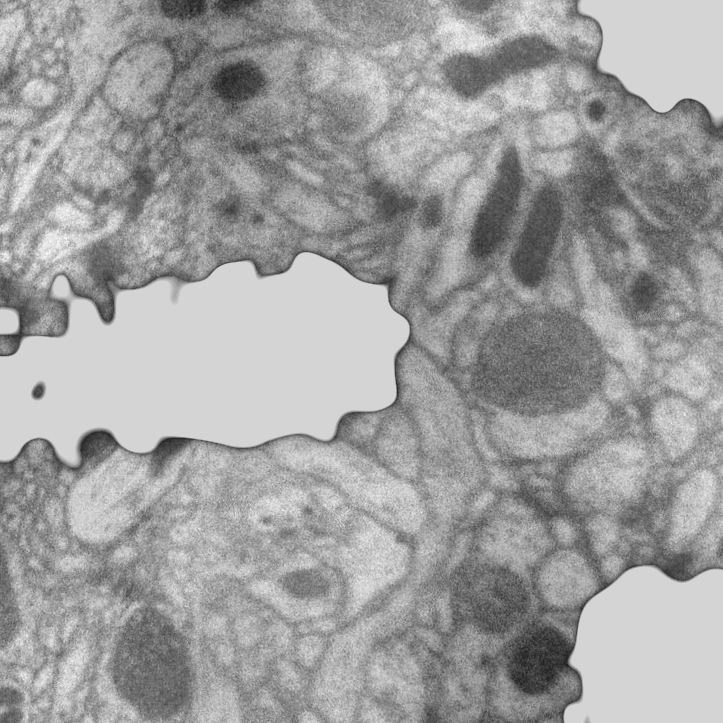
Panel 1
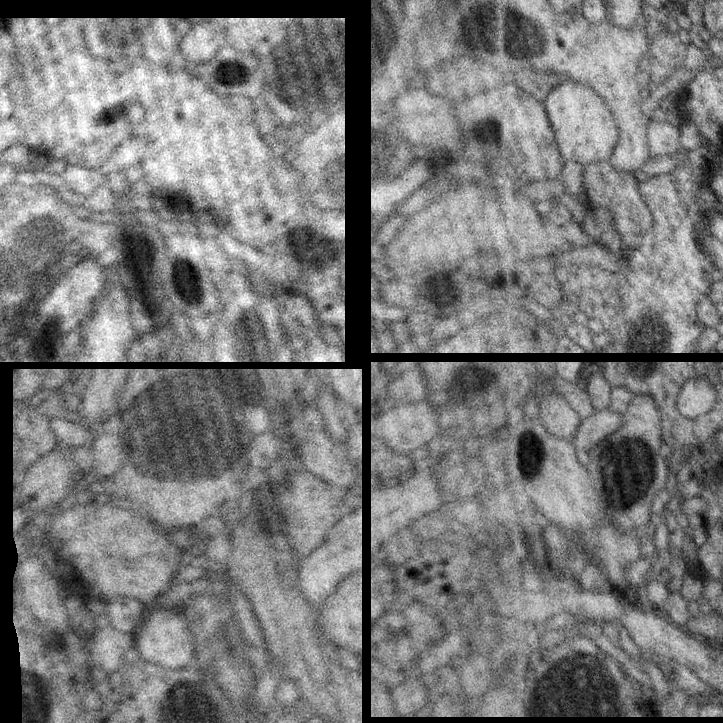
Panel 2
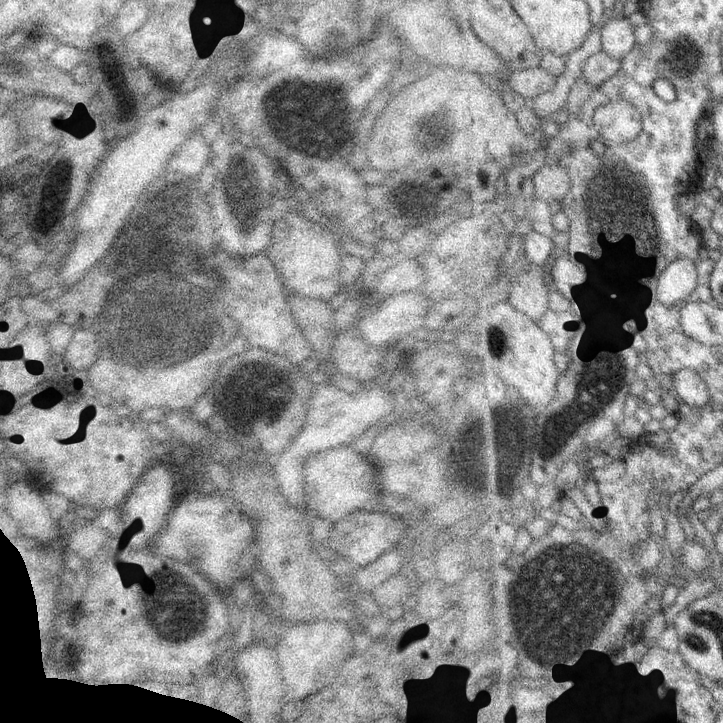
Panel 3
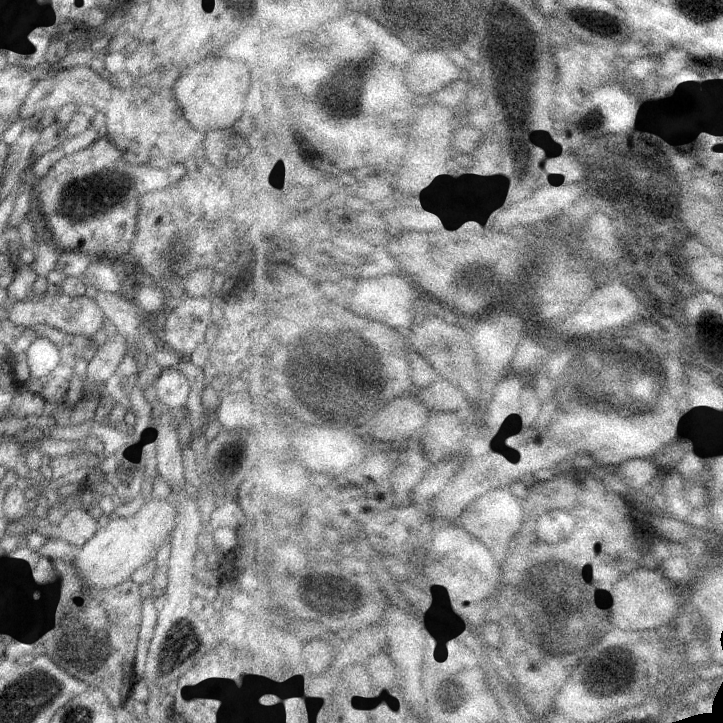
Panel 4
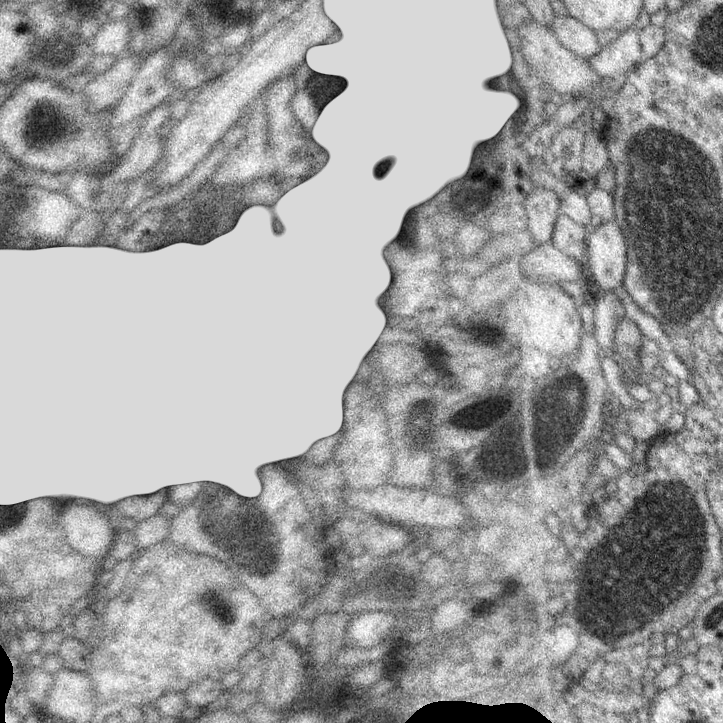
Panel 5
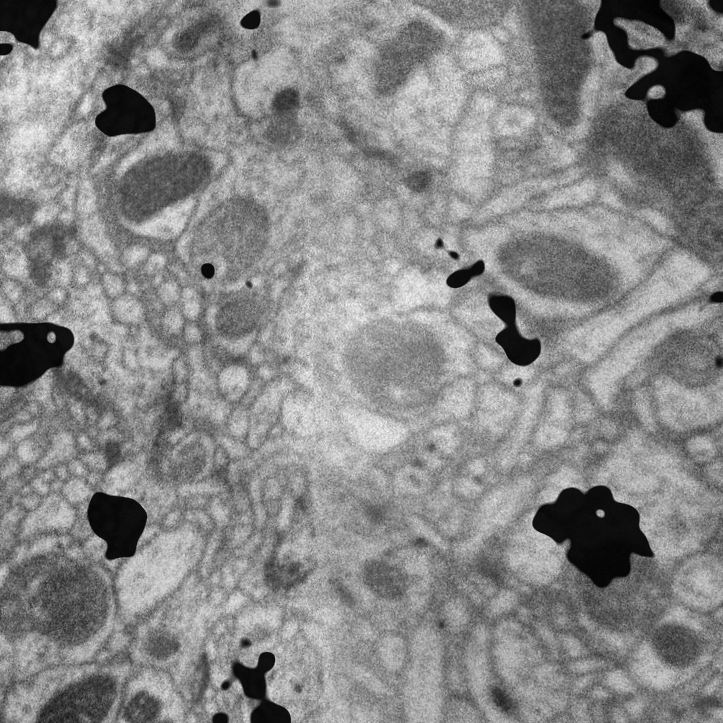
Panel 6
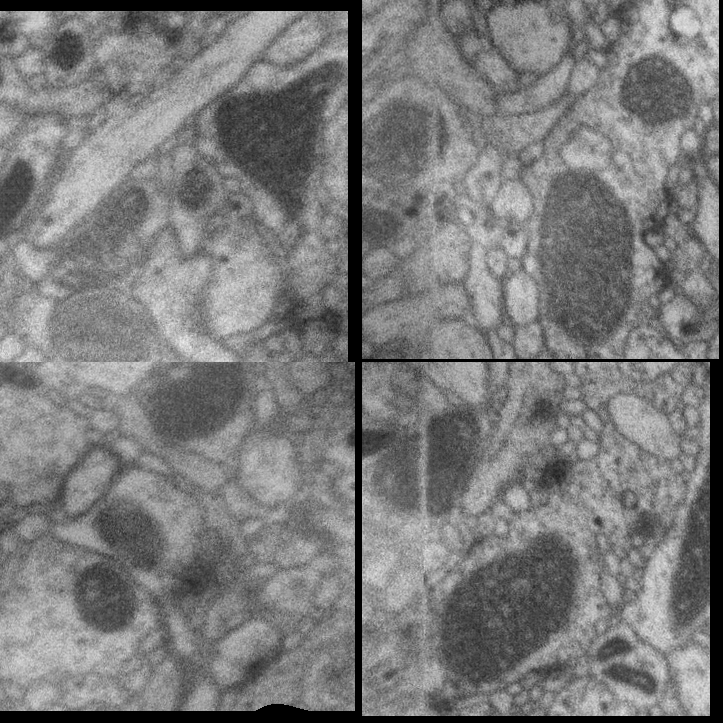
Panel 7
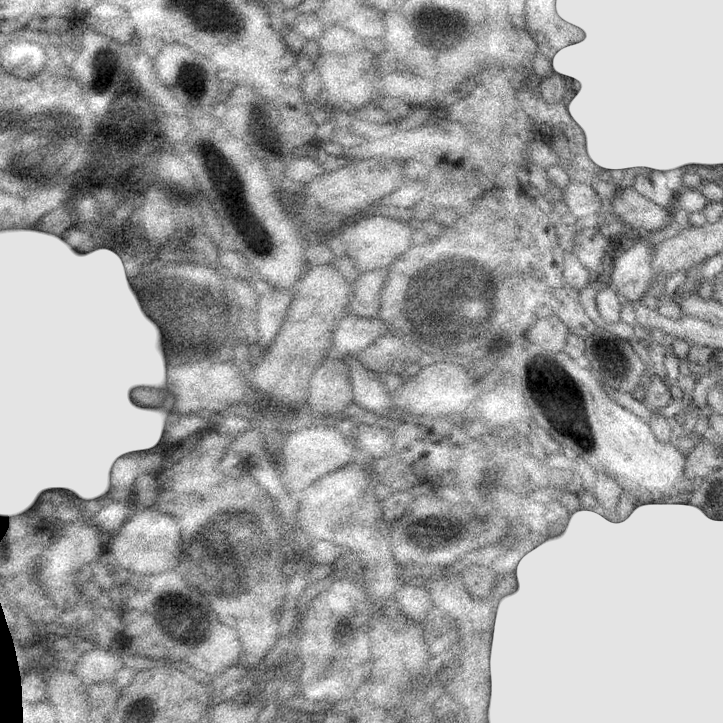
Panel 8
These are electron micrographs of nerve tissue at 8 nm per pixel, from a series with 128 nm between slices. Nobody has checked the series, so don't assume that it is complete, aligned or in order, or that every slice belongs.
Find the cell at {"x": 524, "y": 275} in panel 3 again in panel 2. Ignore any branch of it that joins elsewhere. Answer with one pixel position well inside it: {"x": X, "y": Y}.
{"x": 561, "y": 420}

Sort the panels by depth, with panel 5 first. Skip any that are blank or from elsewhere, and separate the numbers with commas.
5, 7, 3, 2, 1, 8, 4, 6

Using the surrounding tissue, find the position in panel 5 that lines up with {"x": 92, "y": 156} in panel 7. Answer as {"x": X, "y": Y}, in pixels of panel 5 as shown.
{"x": 176, "y": 135}

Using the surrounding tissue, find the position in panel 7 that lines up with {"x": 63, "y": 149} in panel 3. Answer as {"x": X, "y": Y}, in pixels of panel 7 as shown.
{"x": 15, "y": 160}

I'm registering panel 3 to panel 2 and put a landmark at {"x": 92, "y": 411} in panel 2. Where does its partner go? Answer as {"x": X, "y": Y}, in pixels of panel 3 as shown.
{"x": 58, "y": 306}

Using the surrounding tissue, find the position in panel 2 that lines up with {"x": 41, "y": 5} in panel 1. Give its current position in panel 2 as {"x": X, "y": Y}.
{"x": 667, "y": 49}

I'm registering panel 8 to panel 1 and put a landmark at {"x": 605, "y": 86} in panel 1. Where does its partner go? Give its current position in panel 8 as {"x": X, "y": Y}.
{"x": 107, "y": 41}

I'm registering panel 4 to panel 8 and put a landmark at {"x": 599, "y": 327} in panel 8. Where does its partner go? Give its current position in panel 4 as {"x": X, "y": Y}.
{"x": 178, "y": 398}

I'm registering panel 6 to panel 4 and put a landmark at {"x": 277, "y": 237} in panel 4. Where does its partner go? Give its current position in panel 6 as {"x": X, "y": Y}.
{"x": 325, "y": 224}

